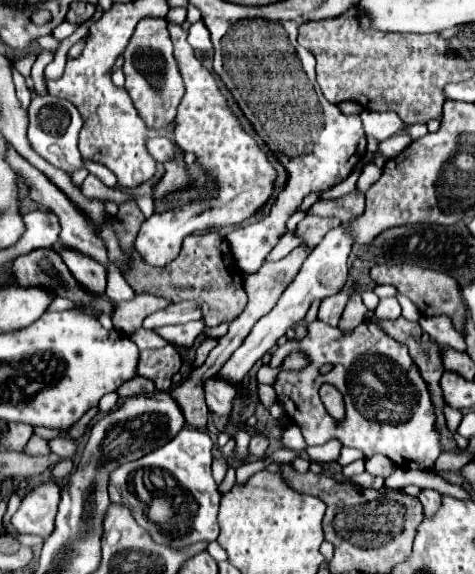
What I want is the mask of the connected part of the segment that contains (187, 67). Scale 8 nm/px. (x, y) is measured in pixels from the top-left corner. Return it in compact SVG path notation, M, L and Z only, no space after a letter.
M170 21L168 31L186 87L186 93L178 105L178 125L174 127L172 139L180 145L182 151L196 155L200 169L212 179L212 185L208 189L198 189L198 195L192 201L166 213L152 215L144 221L134 247L150 265L158 267L168 265L180 253L180 245L186 235L206 233L208 229L230 227L250 219L274 195L276 179L276 169L270 165L266 151L242 129L236 113L228 105L228 99L222 95L214 73L210 73L194 55L194 49L186 41L188 31Z

